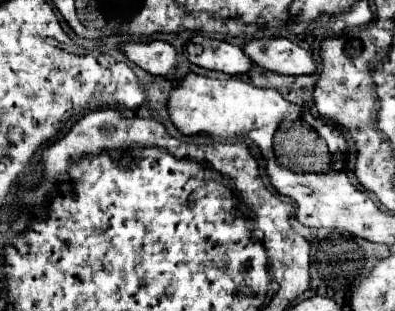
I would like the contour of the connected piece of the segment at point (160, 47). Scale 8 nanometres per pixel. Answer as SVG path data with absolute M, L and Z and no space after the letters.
M149 41L149 43L127 43L121 51L137 63L141 69L149 71L151 75L159 75L165 79L173 77L173 71L179 65L177 51L173 45L165 41Z

